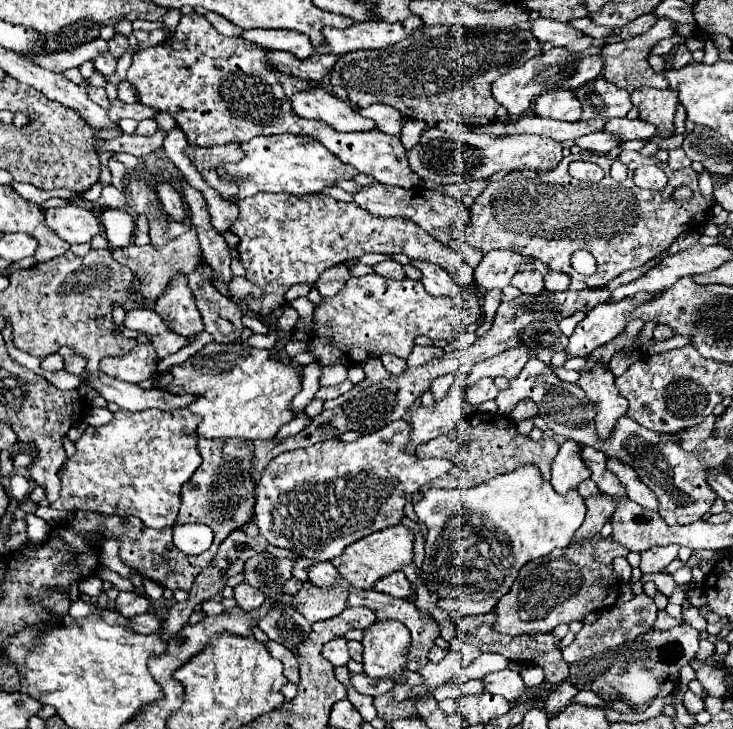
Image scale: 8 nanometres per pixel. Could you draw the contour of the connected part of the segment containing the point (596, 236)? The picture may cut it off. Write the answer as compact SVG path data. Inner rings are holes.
M623 150L619 160L627 166L627 178L623 182L615 182L609 176L613 160L607 156L585 158L581 154L569 154L557 164L555 170L509 172L501 180L491 182L485 192L475 198L475 204L469 208L469 224L457 230L459 238L481 252L501 248L523 256L533 256L547 268L559 270L571 278L579 278L571 268L571 254L577 250L587 250L599 264L597 272L591 276L591 286L603 286L621 272L639 268L647 260L659 256L679 234L695 230L701 222L705 222L711 208L711 202L707 202L697 188L699 174L691 166L685 168L685 172L671 172L667 166L663 166L669 182L663 190L655 192L637 188L633 182L635 168L643 164L655 164L655 158L645 158L639 152ZM573 160L597 160L597 164L601 164L605 170L605 178L599 184L575 180L567 172L567 166ZM681 186L693 190L691 200L673 198L673 192Z

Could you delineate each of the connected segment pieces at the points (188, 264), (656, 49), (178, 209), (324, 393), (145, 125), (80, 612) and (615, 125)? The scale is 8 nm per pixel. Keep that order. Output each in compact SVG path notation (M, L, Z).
M191 226L179 238L171 240L165 248L153 248L149 244L147 246L129 244L125 248L115 248L111 254L119 264L125 264L127 268L131 268L135 272L135 276L139 278L139 294L143 294L149 300L157 300L163 294L163 290L167 288L167 282L175 276L175 272L189 274L203 262L203 250L201 250L195 226Z
M672 36L658 42L651 50L651 54L665 56L670 53L675 45L683 43L683 37Z
M159 184L157 186L159 192L159 200L163 204L163 210L177 222L183 222L187 218L187 210L185 210L185 202L183 196L171 186L171 184Z
M345 380L345 382L339 384L339 386L327 386L327 388L321 388L321 390L315 394L315 398L317 398L317 400L331 400L331 398L337 398L337 396L349 392L349 390L353 390L353 384L351 384L349 380Z
M147 118L147 120L141 120L135 134L137 136L153 136L157 132L157 122L155 118Z
M75 600L69 608L71 618L87 618L93 612L95 612L95 606L91 602L83 602L83 600Z
M615 118L615 120L605 122L603 132L609 132L623 142L625 140L649 140L655 134L655 126L651 126L649 122L641 122L639 118L637 120Z

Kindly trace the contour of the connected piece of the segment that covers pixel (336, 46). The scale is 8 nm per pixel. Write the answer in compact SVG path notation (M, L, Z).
M411 16L403 22L361 22L353 24L345 30L341 28L323 28L323 50L331 54L343 54L349 50L373 50L373 48L387 48L405 40L411 30L421 26L419 16Z

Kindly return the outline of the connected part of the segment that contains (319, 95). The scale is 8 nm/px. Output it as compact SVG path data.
M311 88L293 96L293 110L311 120L323 120L337 132L371 132L377 130L377 124L369 118L359 116L349 102L343 102L323 88Z

